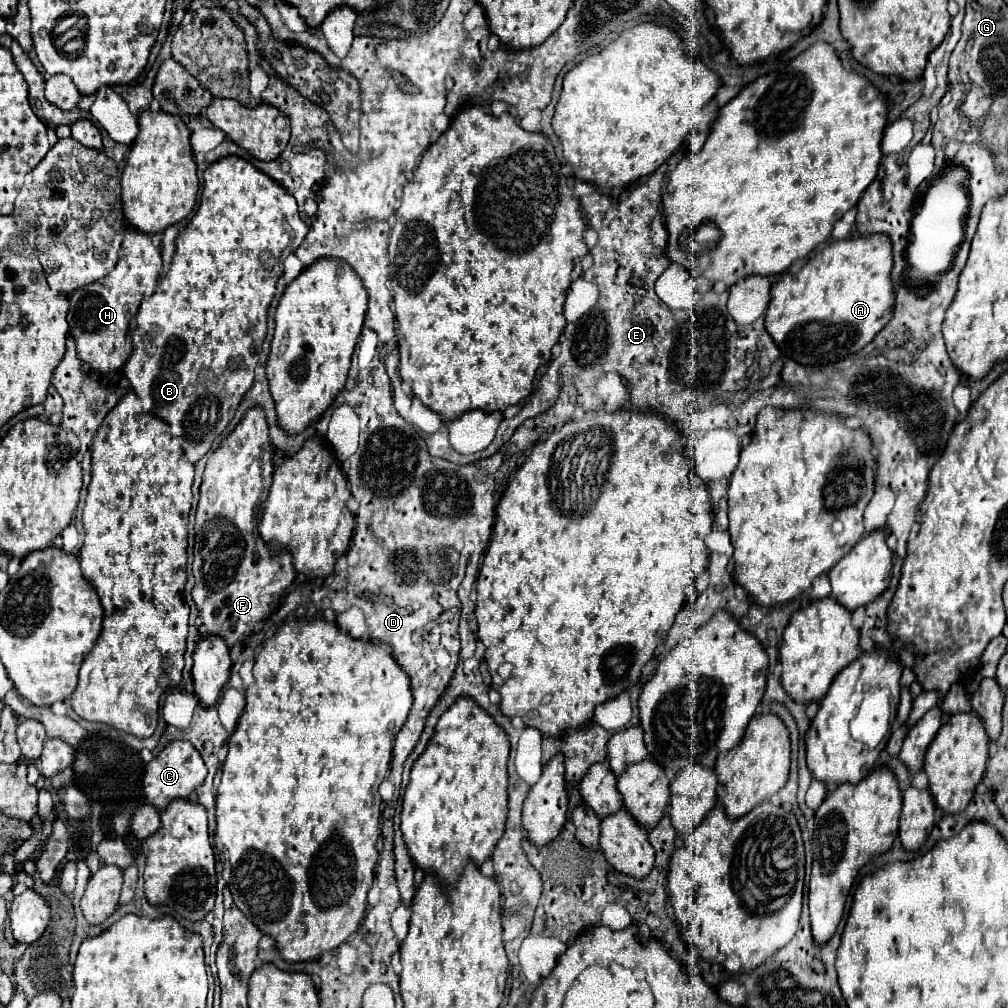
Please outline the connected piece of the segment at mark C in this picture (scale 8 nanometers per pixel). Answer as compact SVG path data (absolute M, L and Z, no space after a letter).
M171 741L149 765L143 777L143 791L147 801L163 811L175 799L189 799L191 793L205 781L207 767L199 751L189 741Z

